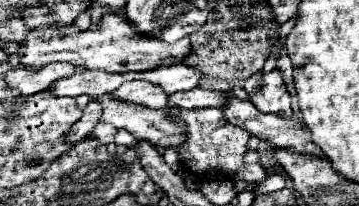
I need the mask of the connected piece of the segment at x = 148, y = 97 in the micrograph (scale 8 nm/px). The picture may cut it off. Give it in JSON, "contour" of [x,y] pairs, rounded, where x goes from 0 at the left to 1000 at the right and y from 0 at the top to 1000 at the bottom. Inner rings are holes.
{"contour":[[[351,393],[312,451],[312,481],[401,510],[412,529],[451,529],[462,519],[468,461],[451,451],[440,413],[418,413],[412,393]]]}

